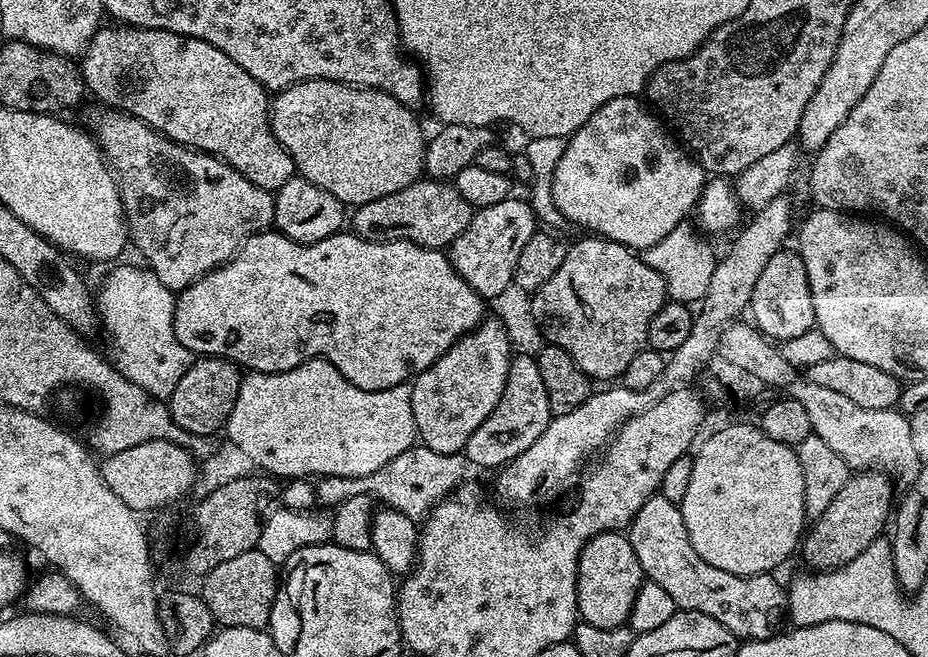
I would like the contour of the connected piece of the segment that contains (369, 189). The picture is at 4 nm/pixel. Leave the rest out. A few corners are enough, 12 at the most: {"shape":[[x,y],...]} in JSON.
{"shape":[[376,88],[270,100],[297,173],[345,206],[421,179],[426,132]]}

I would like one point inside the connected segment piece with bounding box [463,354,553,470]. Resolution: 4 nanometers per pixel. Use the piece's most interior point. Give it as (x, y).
(523, 412)

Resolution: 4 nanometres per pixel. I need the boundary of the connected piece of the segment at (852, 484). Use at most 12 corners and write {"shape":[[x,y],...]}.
{"shape":[[857,471],[802,540],[812,570],[842,567],[894,512],[882,471]]}

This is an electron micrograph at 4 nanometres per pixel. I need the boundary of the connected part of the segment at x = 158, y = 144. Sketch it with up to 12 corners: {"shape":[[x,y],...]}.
{"shape":[[108,110],[131,243],[174,294],[273,227],[273,193]]}

